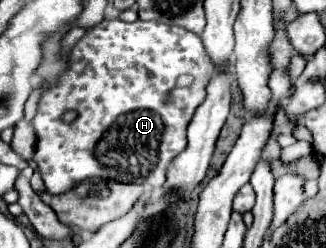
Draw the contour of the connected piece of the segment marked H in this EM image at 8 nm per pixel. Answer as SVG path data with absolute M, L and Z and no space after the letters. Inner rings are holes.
M118 18L104 20L86 30L70 50L68 62L68 70L40 98L38 114L34 118L38 136L34 162L40 168L46 190L62 194L84 178L110 178L116 182L142 184L150 190L160 188L164 184L166 166L186 148L186 126L206 98L206 84L214 74L214 64L210 62L200 36L162 22L136 20L128 24ZM68 110L78 114L74 122L62 120Z

